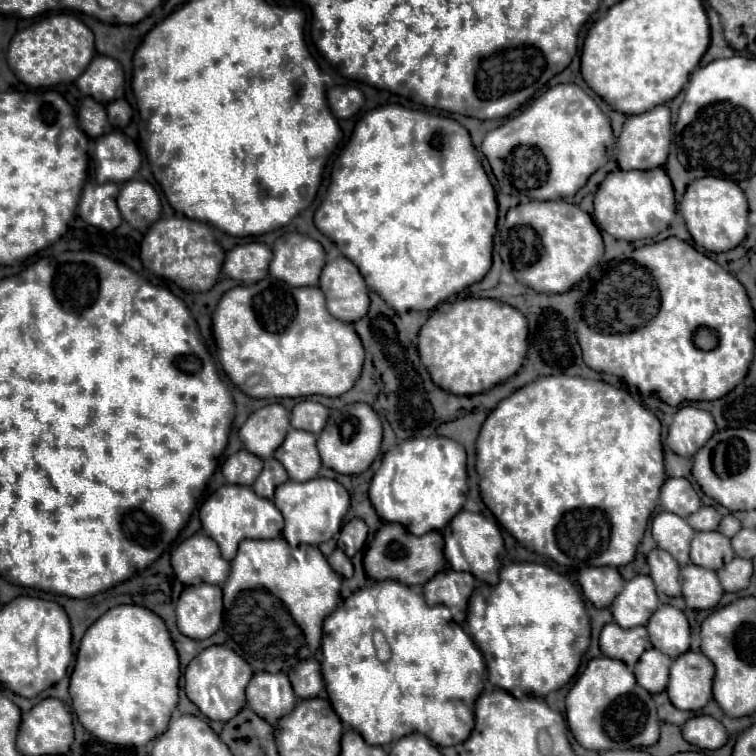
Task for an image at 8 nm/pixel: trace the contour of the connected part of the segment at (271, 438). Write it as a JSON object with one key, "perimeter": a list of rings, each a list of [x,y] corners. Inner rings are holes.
{"perimeter":[[[280,403],[266,405],[254,411],[240,427],[240,441],[250,453],[262,459],[272,457],[290,429],[290,415]]]}

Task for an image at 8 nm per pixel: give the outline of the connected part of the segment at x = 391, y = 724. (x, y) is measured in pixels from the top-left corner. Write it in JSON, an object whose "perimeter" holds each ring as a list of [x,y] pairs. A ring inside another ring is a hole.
{"perimeter":[[[392,579],[354,591],[323,625],[322,677],[340,721],[358,731],[368,745],[386,745],[410,733],[422,733],[440,747],[462,743],[474,727],[474,701],[484,687],[486,675],[482,653],[460,627],[466,616],[466,607],[426,605],[420,593]],[[374,629],[384,633],[390,649],[376,636],[372,643]]]}

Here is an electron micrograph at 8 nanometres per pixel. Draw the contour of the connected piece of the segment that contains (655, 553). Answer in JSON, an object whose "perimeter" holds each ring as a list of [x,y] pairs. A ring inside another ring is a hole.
{"perimeter":[[[660,547],[652,549],[646,559],[650,565],[650,577],[656,585],[656,591],[660,595],[668,595],[668,597],[680,595],[680,565],[678,565],[678,561]]]}

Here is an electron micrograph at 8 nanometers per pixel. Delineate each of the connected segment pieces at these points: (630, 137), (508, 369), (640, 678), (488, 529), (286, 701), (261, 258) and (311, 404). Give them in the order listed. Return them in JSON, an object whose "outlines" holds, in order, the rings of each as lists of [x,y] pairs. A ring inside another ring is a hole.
{"outlines":[[[[658,105],[646,113],[628,117],[618,137],[618,167],[624,171],[662,167],[670,149],[670,125],[670,109],[666,105]]],[[[464,299],[440,305],[418,333],[418,353],[432,381],[454,395],[476,395],[512,377],[528,349],[526,317],[496,299]]],[[[648,649],[644,651],[644,657],[634,667],[636,683],[650,693],[660,693],[668,685],[668,669],[670,669],[672,659],[658,649]]],[[[460,511],[442,533],[446,539],[444,555],[454,571],[472,573],[478,581],[484,581],[488,585],[498,583],[498,569],[500,569],[498,553],[503,549],[504,541],[496,521],[482,513]]],[[[256,673],[246,687],[246,703],[258,717],[276,725],[284,713],[294,709],[296,695],[284,673]]],[[[242,243],[226,253],[222,271],[230,279],[252,285],[268,275],[268,265],[272,259],[270,247],[264,243]]],[[[300,401],[292,409],[292,427],[310,431],[314,435],[320,433],[320,429],[326,425],[326,419],[328,409],[316,401]]]]}

